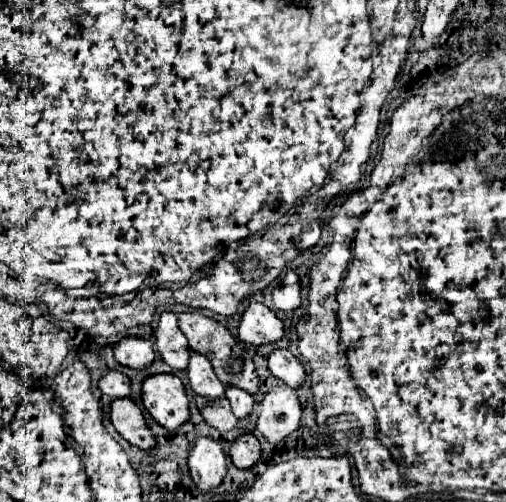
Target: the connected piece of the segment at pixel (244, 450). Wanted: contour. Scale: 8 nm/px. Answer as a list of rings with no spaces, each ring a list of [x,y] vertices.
[[[252,433],[240,435],[232,445],[230,445],[230,459],[236,467],[248,469],[260,459],[260,443]]]

